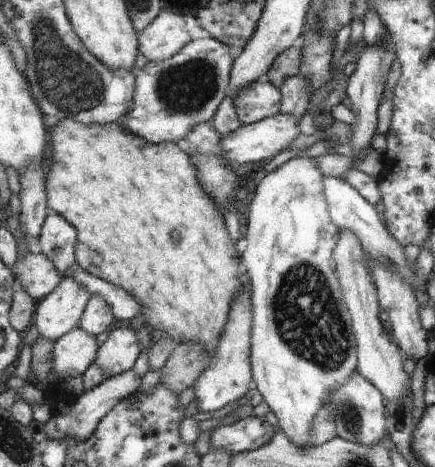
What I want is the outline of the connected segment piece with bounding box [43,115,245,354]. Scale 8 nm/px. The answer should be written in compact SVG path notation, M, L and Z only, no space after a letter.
M43 115L43 118L49 131L48 134L50 134L48 142L52 145L52 160L50 160L50 168L48 168L48 174L45 177L47 206L50 212L62 215L77 230L77 241L75 242L76 264L95 277L121 286L126 292L134 294L142 302L142 306L144 306L142 312L146 316L146 322L152 328L162 330L164 336L175 338L178 342L196 341L202 343L209 354L210 351L215 349L222 334L233 298L244 286L245 271L242 265L235 264L236 241L230 237L221 211L217 209L214 201L199 185L197 170L191 158L177 143L161 142L152 144L146 142L141 136L125 129L119 121L85 125L73 118L54 120L50 115Z

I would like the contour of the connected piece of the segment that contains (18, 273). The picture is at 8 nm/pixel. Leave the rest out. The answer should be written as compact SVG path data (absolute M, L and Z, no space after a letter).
M32 252L19 254L10 270L23 291L37 302L50 294L63 278L44 255Z

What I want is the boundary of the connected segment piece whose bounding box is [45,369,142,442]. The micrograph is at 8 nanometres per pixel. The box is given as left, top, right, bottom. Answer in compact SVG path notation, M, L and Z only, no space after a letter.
M127 370L104 379L97 387L76 397L75 405L70 411L55 412L53 417L45 424L48 440L56 439L66 441L68 439L83 441L91 436L96 428L98 421L110 412L110 409L119 401L136 394L141 384L141 377L134 373L134 370Z

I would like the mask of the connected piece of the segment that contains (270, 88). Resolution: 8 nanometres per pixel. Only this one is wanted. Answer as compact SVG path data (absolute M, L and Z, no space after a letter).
M266 75L256 79L256 82L250 83L250 86L241 89L239 95L232 100L236 114L243 125L251 125L280 113L281 92L268 80Z

